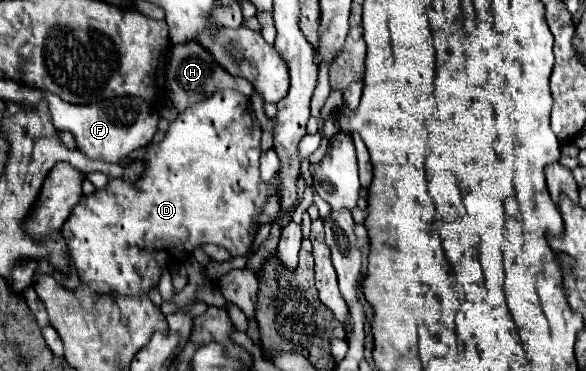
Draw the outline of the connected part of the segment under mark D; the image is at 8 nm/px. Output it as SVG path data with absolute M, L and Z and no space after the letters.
M219 90L215 92L211 98L193 104L191 108L187 108L185 112L181 112L177 116L177 120L169 126L165 138L159 144L149 144L147 152L145 152L145 170L141 174L141 178L137 182L125 182L123 178L111 178L107 182L105 188L95 190L93 194L83 196L83 200L79 200L79 204L75 204L75 208L71 210L71 216L67 218L67 222L61 228L61 234L67 242L67 252L75 264L77 276L83 284L87 284L87 288L91 288L93 294L97 296L143 296L149 294L151 288L155 288L159 284L165 260L159 254L165 254L169 250L173 250L175 246L185 246L185 248L195 248L195 246L203 246L203 244L217 244L227 248L233 256L247 256L253 248L253 240L255 240L255 232L251 232L251 224L255 224L255 220L261 220L261 224L269 224L277 218L279 208L275 208L279 204L277 196L271 196L271 184L263 182L259 176L259 156L261 156L261 128L259 122L255 120L255 112L251 108L251 102L247 100L247 96L243 96L237 90Z

